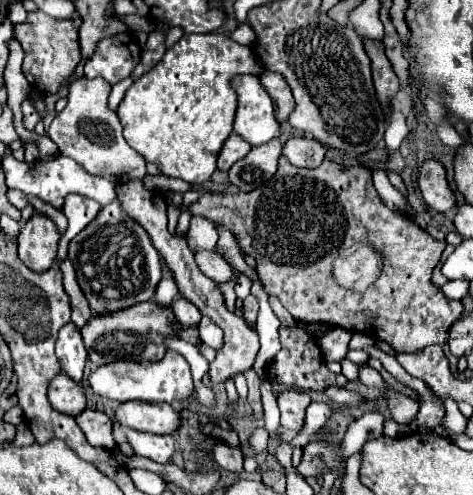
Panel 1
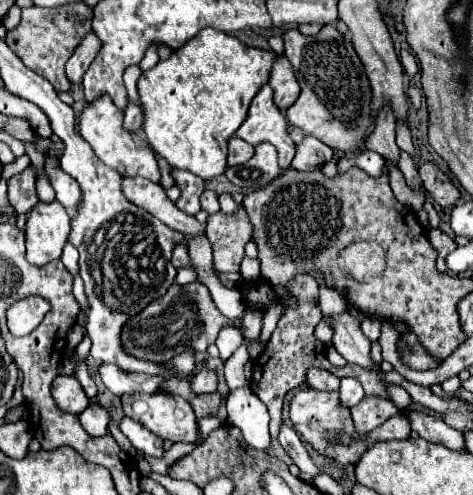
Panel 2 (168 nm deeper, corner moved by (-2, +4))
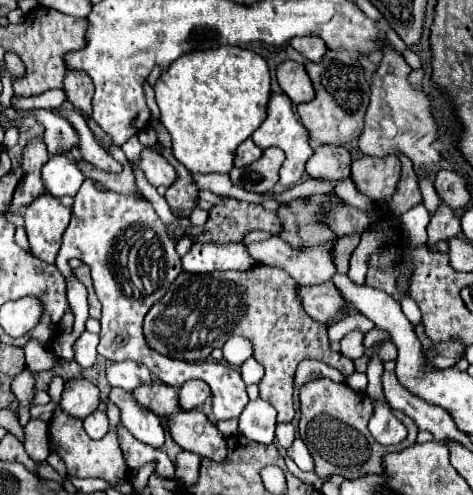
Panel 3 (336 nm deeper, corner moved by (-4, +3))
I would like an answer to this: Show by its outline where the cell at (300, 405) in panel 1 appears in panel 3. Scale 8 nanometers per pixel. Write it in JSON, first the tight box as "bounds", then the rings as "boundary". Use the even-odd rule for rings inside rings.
{"bounds":[299,377,419,479],"boundary":[[[325,377],[305,383],[299,389],[299,401],[301,401],[299,435],[313,457],[315,475],[319,479],[327,479],[333,475],[341,475],[345,479],[359,479],[359,477],[365,477],[371,473],[383,473],[385,471],[383,457],[387,453],[395,453],[395,451],[403,451],[403,449],[411,447],[419,433],[419,427],[415,425],[413,419],[409,419],[405,413],[393,409],[393,413],[409,429],[409,435],[403,443],[393,445],[393,447],[385,447],[385,445],[377,443],[367,429],[367,423],[373,415],[373,401],[365,393],[353,391],[349,385],[335,383]]]}

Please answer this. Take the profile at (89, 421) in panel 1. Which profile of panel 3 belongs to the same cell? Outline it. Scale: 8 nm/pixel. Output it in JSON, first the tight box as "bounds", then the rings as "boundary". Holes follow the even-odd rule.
{"bounds":[83,409,109,439],"boundary":[[[103,409],[93,411],[93,413],[83,421],[83,425],[85,425],[85,431],[87,431],[87,435],[89,435],[91,439],[101,439],[101,437],[105,437],[105,433],[109,431],[109,421],[107,421],[107,415],[105,415]]]}

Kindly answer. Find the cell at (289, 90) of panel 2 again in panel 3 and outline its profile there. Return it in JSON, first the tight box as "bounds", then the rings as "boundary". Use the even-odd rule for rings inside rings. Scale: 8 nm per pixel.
{"bounds":[277,61,315,103],"boundary":[[[283,61],[277,67],[277,83],[293,103],[311,101],[315,95],[313,83],[305,71],[305,65],[299,61]]]}

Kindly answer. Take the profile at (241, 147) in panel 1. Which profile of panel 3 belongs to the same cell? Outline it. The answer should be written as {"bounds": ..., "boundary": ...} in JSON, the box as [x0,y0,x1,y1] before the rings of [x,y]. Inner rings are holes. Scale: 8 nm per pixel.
{"bounds":[235,139,263,167],"boundary":[[[247,139],[247,141],[243,141],[243,143],[237,147],[235,165],[237,165],[237,167],[247,167],[247,165],[251,165],[253,161],[257,161],[261,155],[263,155],[263,149],[259,149],[251,139]]]}

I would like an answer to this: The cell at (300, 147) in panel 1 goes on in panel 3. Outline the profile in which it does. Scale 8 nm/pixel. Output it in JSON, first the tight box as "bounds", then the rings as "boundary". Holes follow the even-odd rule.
{"bounds":[307,145,351,181],"boundary":[[[323,145],[307,161],[307,173],[313,179],[341,181],[351,175],[351,153],[343,145]]]}

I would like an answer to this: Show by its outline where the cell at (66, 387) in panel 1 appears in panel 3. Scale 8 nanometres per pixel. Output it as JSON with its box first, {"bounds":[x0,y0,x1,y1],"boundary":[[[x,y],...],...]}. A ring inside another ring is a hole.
{"bounds":[61,379,99,419],"boundary":[[[69,379],[65,381],[65,389],[61,395],[61,409],[77,419],[85,419],[99,405],[99,391],[93,383],[85,379]]]}

